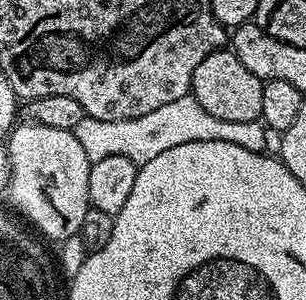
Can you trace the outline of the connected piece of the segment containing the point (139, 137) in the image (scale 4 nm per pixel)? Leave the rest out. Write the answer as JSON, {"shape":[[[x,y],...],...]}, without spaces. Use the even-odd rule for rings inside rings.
{"shape":[[[191,93],[170,104],[162,104],[162,108],[154,108],[154,112],[146,112],[146,116],[134,116],[130,120],[103,122],[85,116],[78,121],[74,133],[78,144],[82,144],[82,152],[86,152],[89,163],[106,156],[126,156],[131,162],[143,164],[154,160],[154,156],[162,156],[162,152],[167,152],[170,148],[178,148],[178,144],[194,144],[206,140],[238,144],[238,148],[246,148],[246,152],[262,154],[268,150],[263,121],[218,120],[218,116],[206,112],[206,108],[202,108],[202,104],[198,104]]]}

